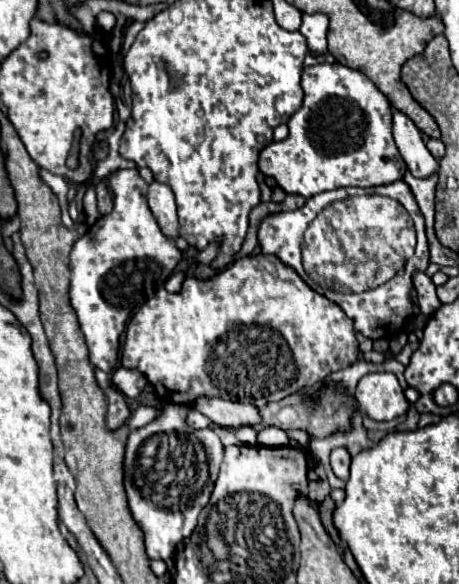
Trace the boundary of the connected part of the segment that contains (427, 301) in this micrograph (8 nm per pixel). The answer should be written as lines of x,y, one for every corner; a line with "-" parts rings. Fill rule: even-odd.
417,271
415,275
412,276
413,285
415,285
415,291
417,291
417,299
419,299
419,307
421,307
421,313
423,315
433,315
441,301
435,293
435,285
431,281
431,277
427,277
425,273

